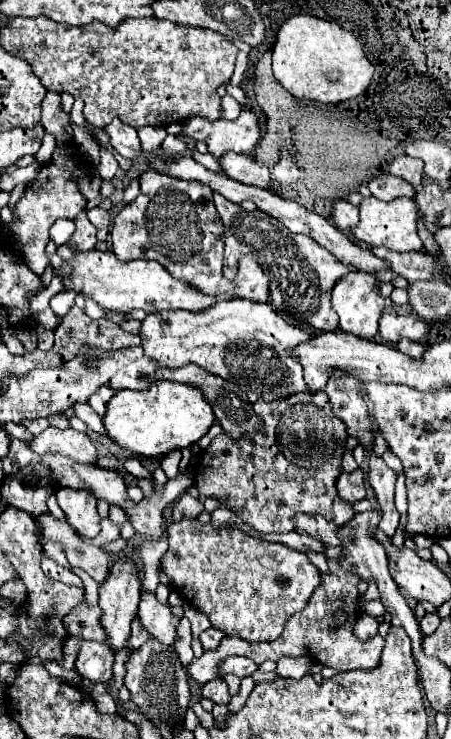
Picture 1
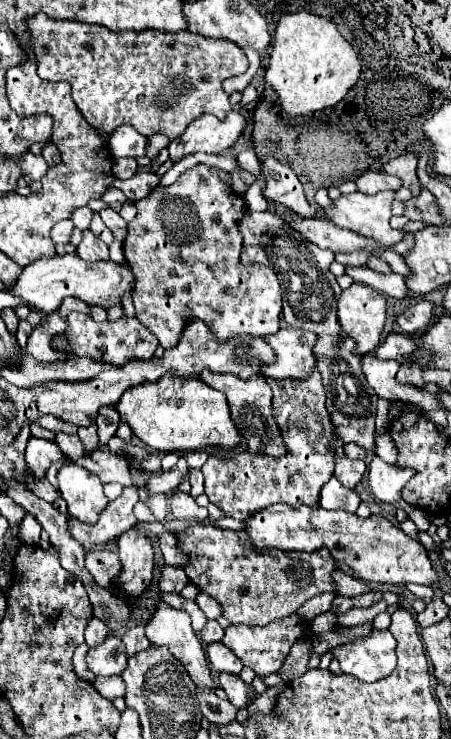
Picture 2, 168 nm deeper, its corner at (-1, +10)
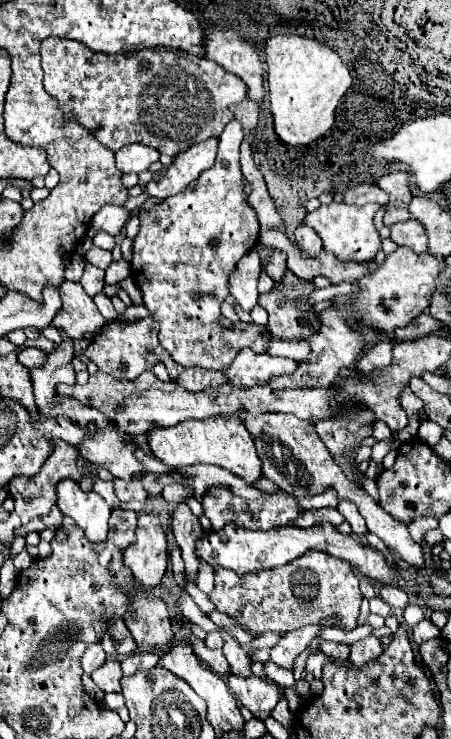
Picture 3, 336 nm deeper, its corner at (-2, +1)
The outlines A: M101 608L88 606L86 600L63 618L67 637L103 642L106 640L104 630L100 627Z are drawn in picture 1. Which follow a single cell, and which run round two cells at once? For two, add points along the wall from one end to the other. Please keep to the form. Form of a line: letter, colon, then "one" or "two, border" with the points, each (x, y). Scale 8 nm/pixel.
A: one

